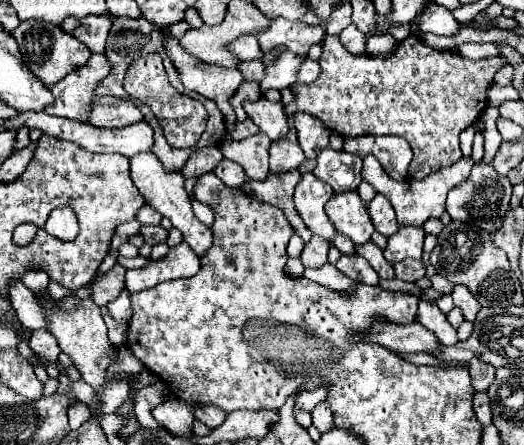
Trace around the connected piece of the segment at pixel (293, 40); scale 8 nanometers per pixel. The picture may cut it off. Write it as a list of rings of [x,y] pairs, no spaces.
[[[274,17],[274,19],[270,19],[268,29],[260,29],[256,39],[264,53],[268,53],[276,45],[286,45],[292,53],[306,55],[312,45],[322,43],[324,35],[326,35],[326,31],[322,29],[322,25],[312,27],[312,25],[288,21],[284,17]]]

